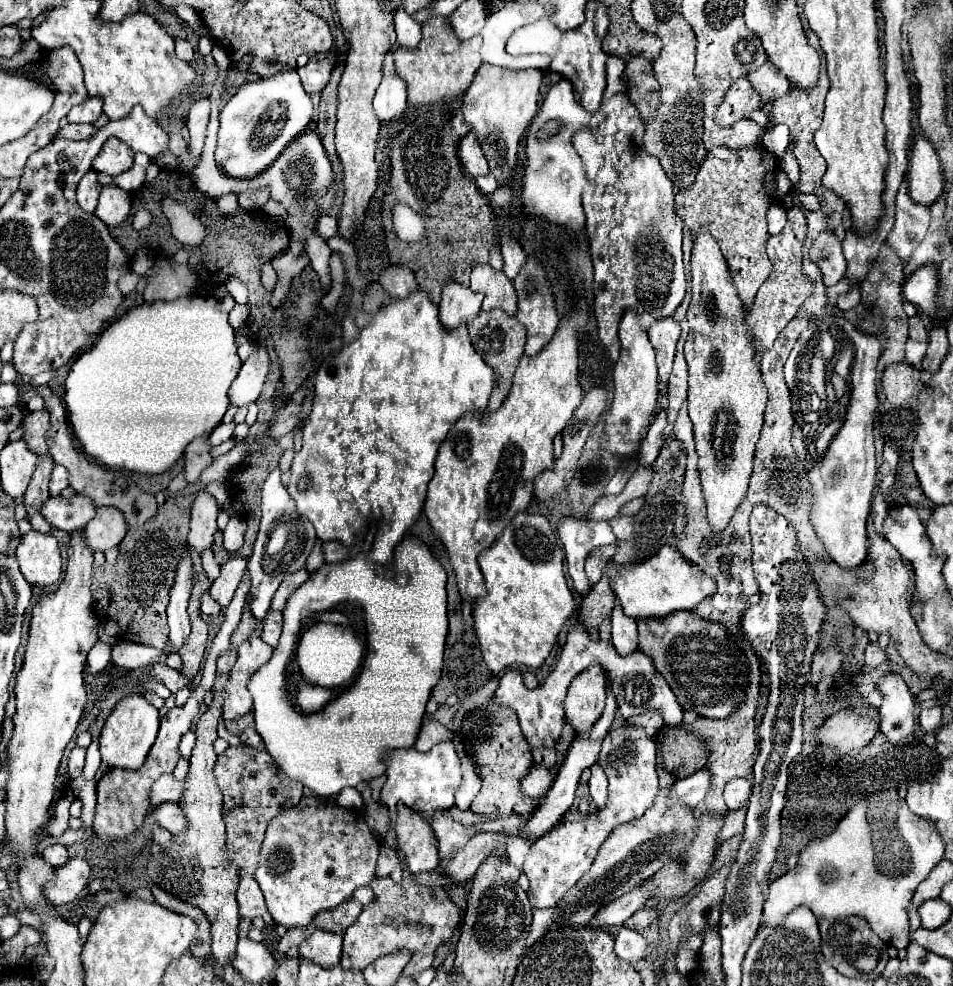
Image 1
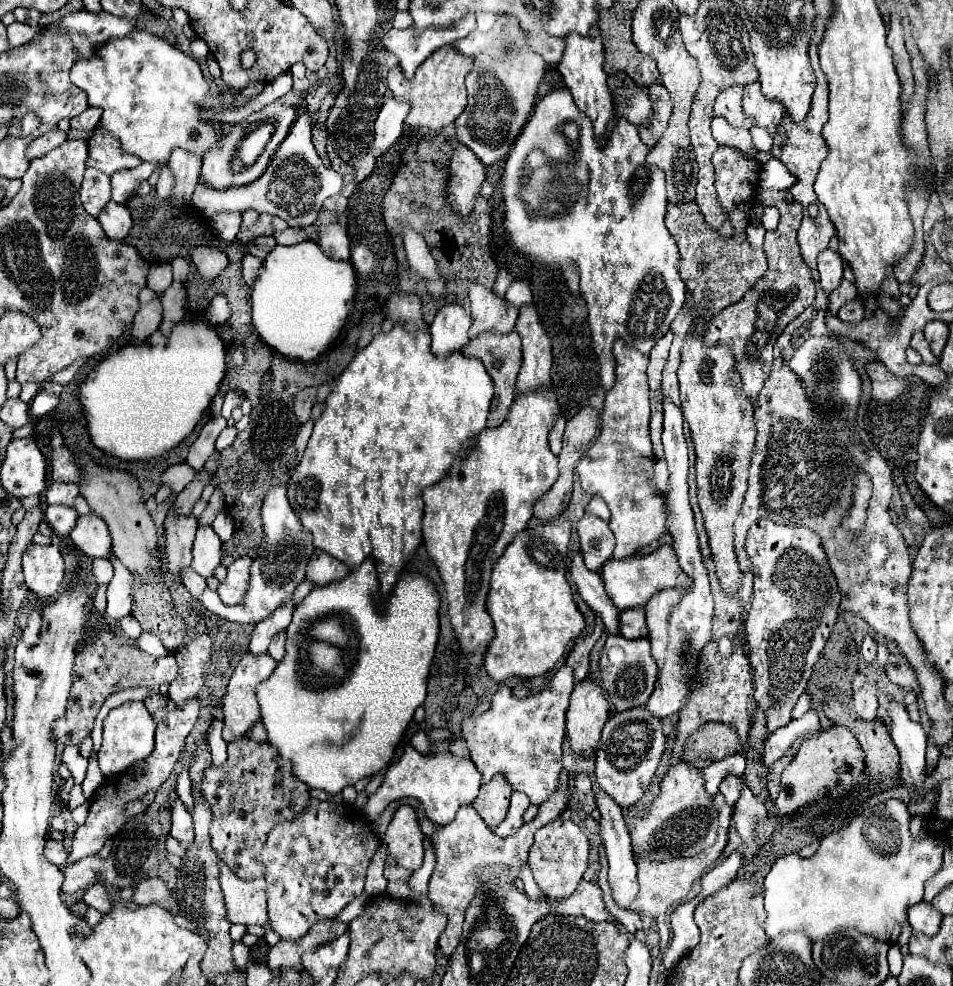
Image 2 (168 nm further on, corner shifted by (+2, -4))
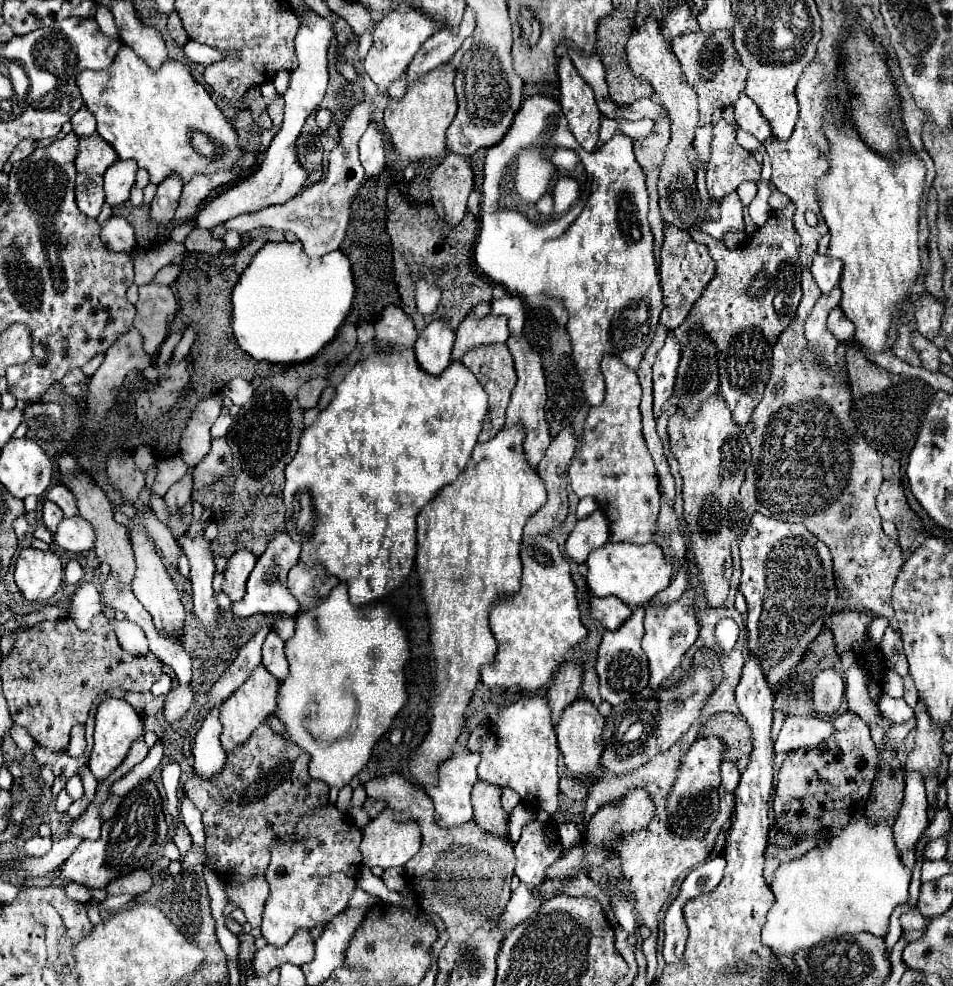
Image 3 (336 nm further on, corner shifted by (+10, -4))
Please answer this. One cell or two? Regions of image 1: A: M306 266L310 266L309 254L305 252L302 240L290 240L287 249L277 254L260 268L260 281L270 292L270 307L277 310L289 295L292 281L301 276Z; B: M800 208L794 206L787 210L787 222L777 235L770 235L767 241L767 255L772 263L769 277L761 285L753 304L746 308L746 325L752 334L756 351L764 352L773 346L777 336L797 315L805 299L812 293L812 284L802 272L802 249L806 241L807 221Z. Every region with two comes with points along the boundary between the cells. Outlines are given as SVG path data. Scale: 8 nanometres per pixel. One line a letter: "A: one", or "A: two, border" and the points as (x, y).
A: two, border (270, 261), (276, 277), (271, 292)
B: one

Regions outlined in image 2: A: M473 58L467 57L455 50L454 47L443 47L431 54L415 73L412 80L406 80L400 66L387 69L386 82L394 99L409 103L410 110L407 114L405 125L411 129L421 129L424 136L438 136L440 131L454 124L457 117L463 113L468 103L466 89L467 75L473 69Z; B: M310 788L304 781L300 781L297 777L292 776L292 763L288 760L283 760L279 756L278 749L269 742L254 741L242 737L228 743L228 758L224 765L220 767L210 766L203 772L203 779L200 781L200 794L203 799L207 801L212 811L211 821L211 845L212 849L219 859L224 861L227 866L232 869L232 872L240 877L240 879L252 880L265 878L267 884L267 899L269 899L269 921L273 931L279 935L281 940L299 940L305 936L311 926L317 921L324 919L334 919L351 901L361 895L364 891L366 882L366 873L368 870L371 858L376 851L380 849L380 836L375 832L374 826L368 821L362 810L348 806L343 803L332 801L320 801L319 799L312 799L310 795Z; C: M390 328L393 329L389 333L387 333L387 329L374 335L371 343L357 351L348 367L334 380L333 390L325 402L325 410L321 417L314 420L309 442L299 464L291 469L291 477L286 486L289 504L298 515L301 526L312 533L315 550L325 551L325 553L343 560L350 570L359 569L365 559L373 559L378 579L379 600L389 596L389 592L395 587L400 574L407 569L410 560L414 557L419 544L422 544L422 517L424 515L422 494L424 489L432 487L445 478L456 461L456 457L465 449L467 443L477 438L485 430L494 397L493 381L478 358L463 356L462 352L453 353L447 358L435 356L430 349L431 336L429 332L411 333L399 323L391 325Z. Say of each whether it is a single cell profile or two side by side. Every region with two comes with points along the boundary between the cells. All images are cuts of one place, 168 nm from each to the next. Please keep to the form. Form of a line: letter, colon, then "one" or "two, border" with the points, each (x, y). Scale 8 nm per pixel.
A: one
B: two, border (311, 798), (307, 805), (294, 817), (275, 824), (268, 833), (259, 853), (264, 876)
C: one

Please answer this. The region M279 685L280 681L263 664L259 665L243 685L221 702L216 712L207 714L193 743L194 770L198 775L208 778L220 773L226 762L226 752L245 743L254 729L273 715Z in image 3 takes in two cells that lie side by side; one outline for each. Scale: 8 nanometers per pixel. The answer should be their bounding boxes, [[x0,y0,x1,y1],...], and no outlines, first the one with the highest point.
[[216,665,280,751],[193,712,226,777]]

